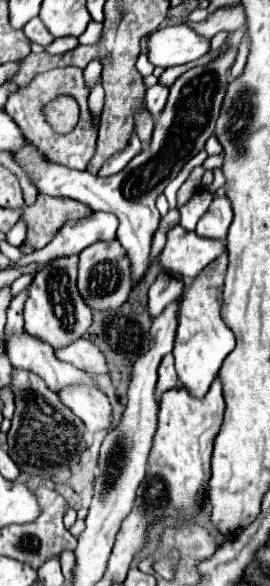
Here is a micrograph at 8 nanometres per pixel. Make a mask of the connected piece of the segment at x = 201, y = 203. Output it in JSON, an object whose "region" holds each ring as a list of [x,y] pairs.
{"region":[[[204,188],[194,192],[192,198],[184,206],[178,208],[178,212],[180,212],[180,226],[186,228],[188,232],[192,232],[196,228],[198,220],[208,212],[208,206],[212,204],[212,200],[214,200],[214,194],[210,194]]]}

